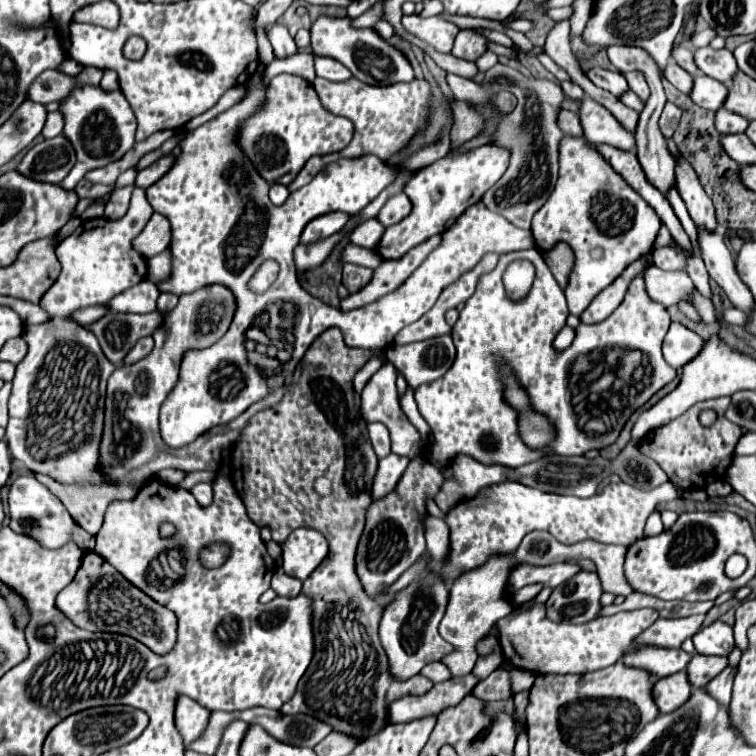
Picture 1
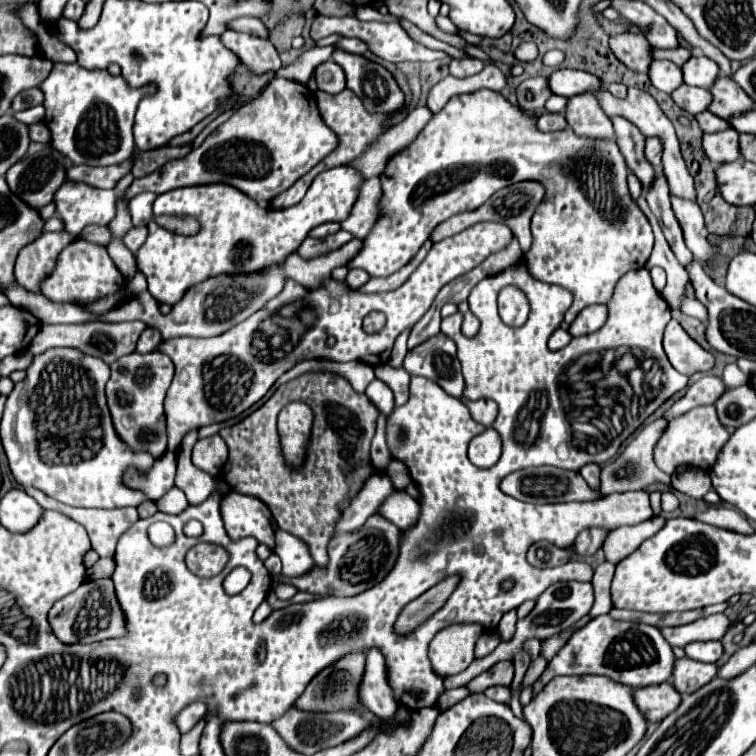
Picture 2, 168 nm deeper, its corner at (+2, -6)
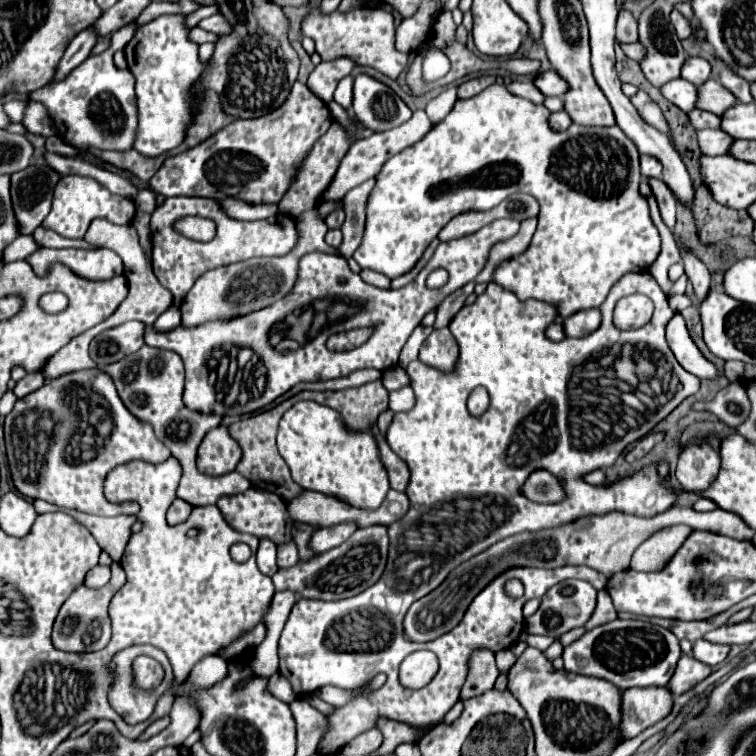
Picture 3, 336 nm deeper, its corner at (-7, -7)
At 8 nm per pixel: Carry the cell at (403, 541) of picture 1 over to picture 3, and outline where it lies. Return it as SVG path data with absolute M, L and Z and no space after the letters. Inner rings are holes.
M368 526L356 530L344 544L308 560L308 562L298 562L292 568L280 568L274 576L272 582L276 590L292 590L300 598L316 598L316 600L340 600L340 598L350 598L372 584L380 580L386 560L388 560L388 532L386 526Z

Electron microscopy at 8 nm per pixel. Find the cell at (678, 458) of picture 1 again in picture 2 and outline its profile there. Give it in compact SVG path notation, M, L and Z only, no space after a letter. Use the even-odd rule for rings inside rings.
M705 405L705 407L695 407L687 411L685 415L679 415L669 421L667 431L663 433L663 439L659 441L659 447L655 449L655 463L661 471L671 475L677 467L701 467L709 471L721 451L721 447L727 443L729 433L725 427L719 423L715 407Z

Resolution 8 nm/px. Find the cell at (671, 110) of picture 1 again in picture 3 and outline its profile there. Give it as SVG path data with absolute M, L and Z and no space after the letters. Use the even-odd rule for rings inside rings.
M640 154L640 172L644 178L660 178L662 164L658 160L654 160L654 156Z

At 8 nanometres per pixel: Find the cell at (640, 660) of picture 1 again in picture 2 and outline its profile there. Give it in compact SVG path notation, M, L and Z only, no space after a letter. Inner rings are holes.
M609 615L591 619L585 627L577 629L559 653L549 661L543 675L535 681L535 693L539 693L557 675L605 675L617 683L635 687L659 685L669 681L675 655L661 631L647 623L615 621Z

